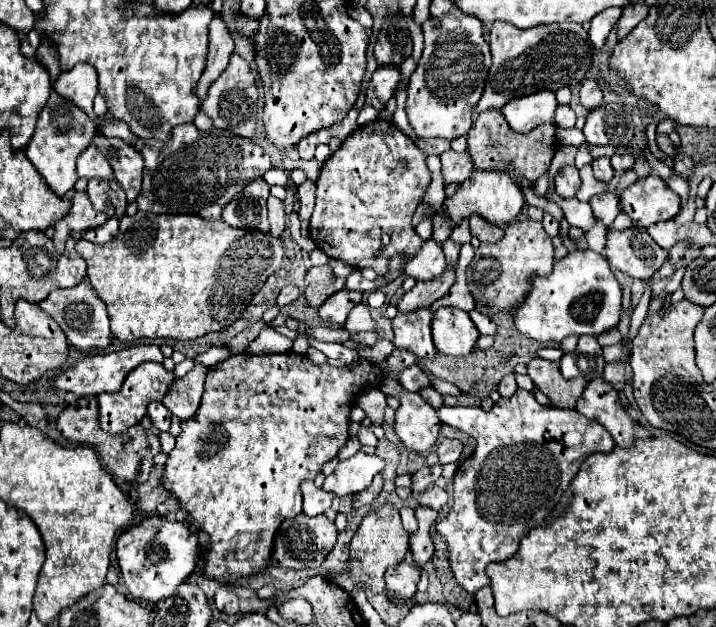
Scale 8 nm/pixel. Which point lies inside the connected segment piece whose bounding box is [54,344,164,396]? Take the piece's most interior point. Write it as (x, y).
(92, 375)

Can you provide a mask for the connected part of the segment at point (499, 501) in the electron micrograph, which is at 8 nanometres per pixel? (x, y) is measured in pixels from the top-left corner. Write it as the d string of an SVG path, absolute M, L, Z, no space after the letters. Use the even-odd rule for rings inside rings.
M518 388L516 394L510 398L500 398L488 412L478 406L442 406L438 410L438 416L444 424L466 432L476 440L474 454L456 470L452 494L454 504L448 516L436 524L436 530L448 542L450 566L458 584L468 592L478 592L480 588L490 584L484 572L486 566L490 562L508 560L518 550L518 544L528 534L528 530L540 526L546 520L546 516L558 504L562 492L568 488L570 480L578 472L578 464L582 464L578 460L584 460L594 452L610 452L614 448L614 440L602 424L582 416L576 410L542 406L530 392L522 388Z

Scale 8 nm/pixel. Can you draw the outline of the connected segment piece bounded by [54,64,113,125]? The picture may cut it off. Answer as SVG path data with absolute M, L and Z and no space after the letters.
M76 64L72 70L66 70L60 74L60 78L54 82L54 88L64 98L72 100L78 108L82 108L96 125L107 122L113 117L106 113L104 116L97 116L92 112L92 100L98 94L98 72L90 64Z

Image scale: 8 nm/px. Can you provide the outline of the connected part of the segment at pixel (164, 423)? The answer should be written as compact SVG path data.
M150 402L148 404L148 416L152 418L154 428L158 428L158 430L170 428L170 412L162 402Z

